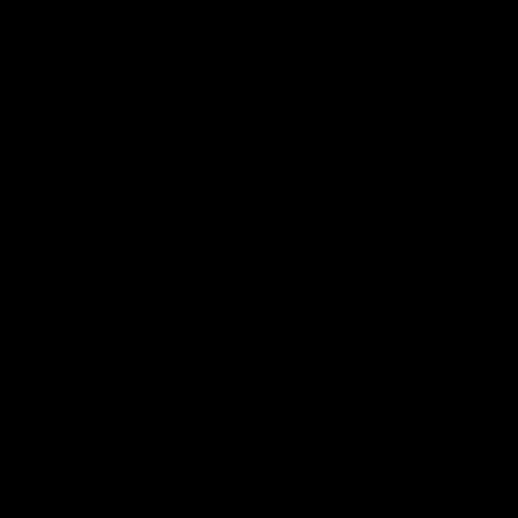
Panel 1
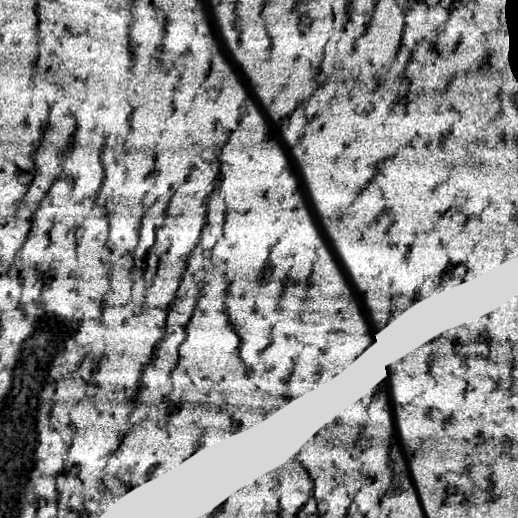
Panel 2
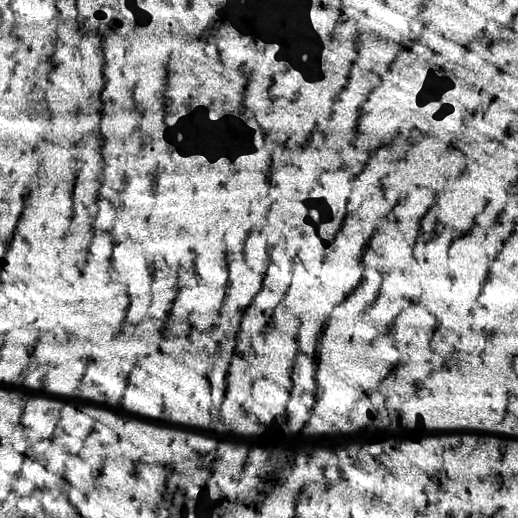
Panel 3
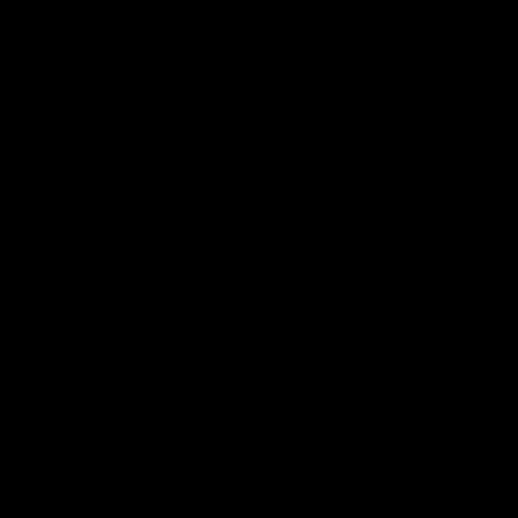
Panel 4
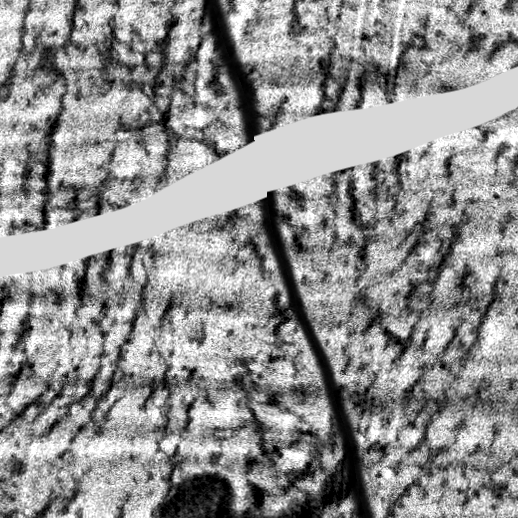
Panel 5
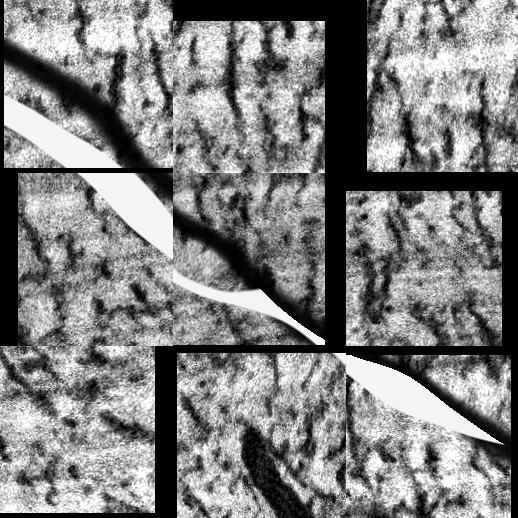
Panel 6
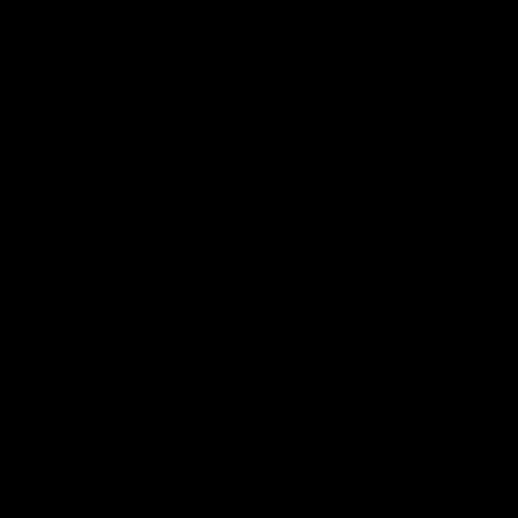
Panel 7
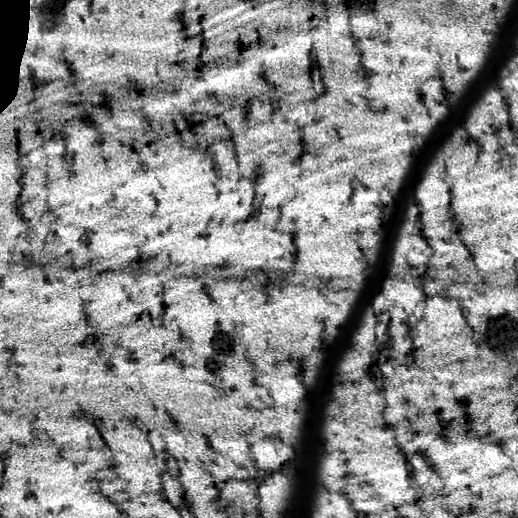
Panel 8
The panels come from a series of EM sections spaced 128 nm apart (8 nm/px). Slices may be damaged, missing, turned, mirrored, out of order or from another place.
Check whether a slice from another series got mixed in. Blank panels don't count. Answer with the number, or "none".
none

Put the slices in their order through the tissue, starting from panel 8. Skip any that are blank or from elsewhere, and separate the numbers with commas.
8, 5, 6, 3, 2

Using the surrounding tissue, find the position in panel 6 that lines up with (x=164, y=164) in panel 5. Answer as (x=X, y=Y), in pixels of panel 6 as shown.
(x=385, y=239)

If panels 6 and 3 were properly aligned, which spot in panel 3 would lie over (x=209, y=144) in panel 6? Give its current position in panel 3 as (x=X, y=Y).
(x=306, y=97)

